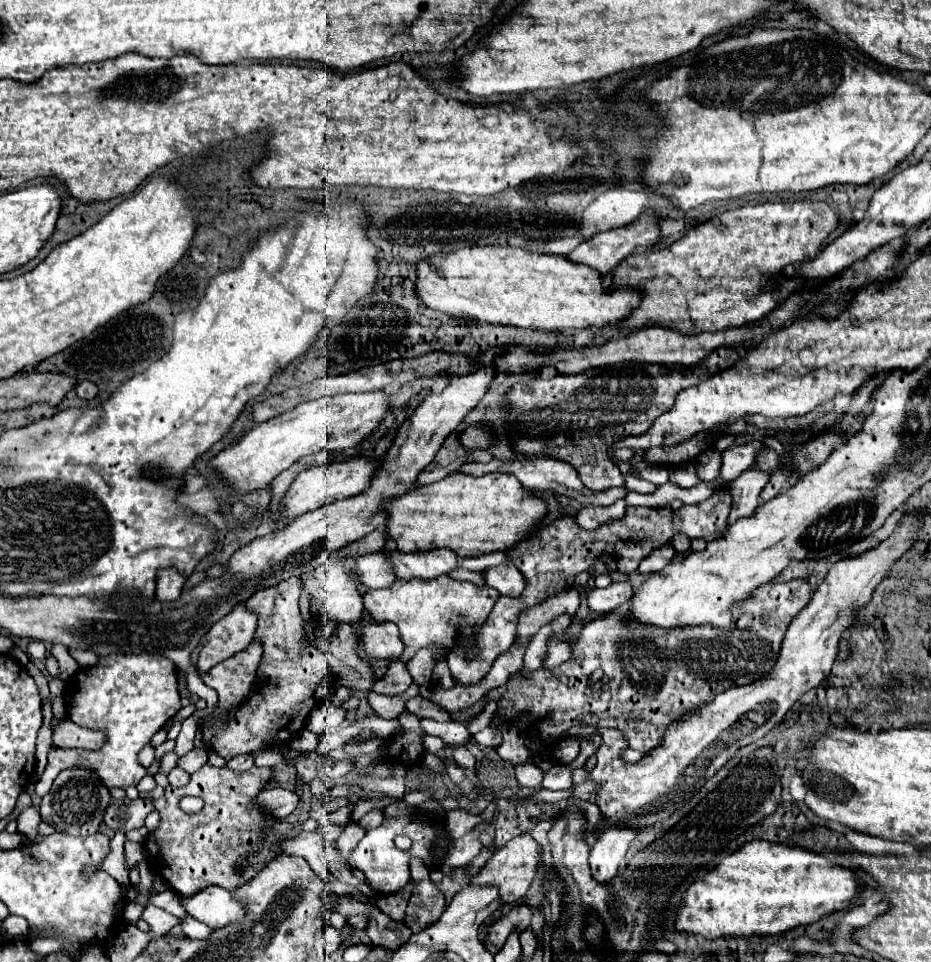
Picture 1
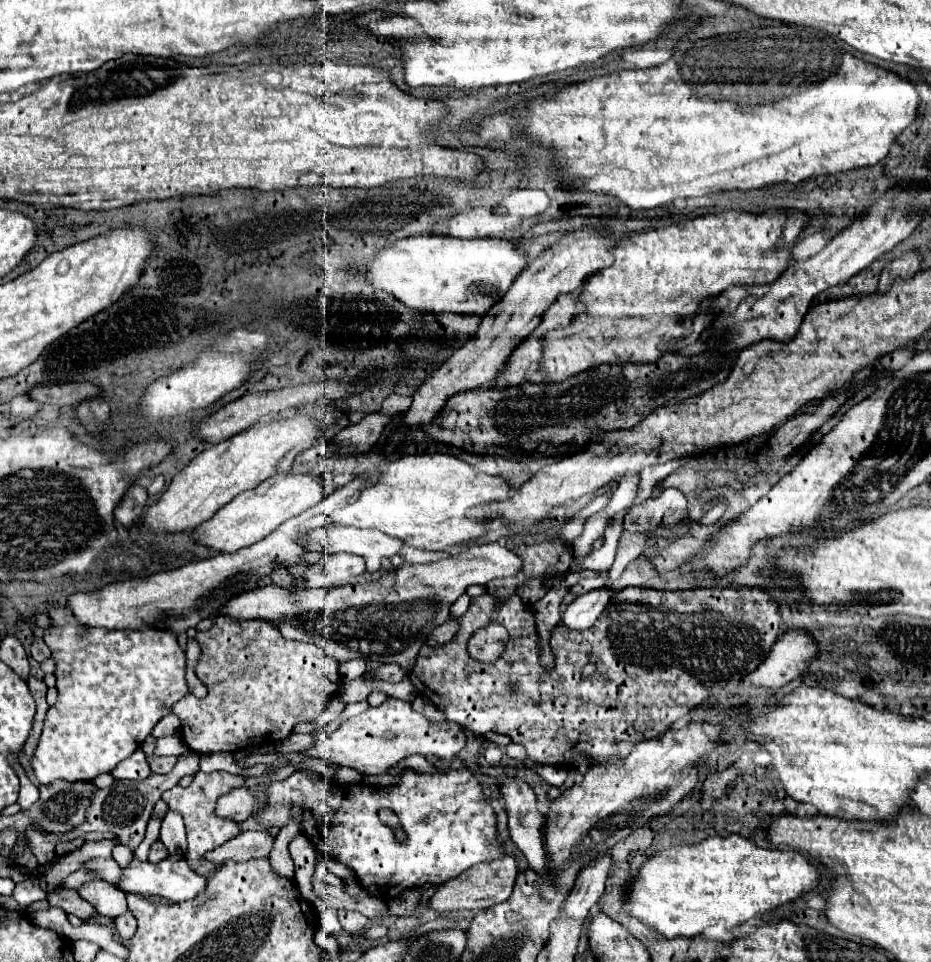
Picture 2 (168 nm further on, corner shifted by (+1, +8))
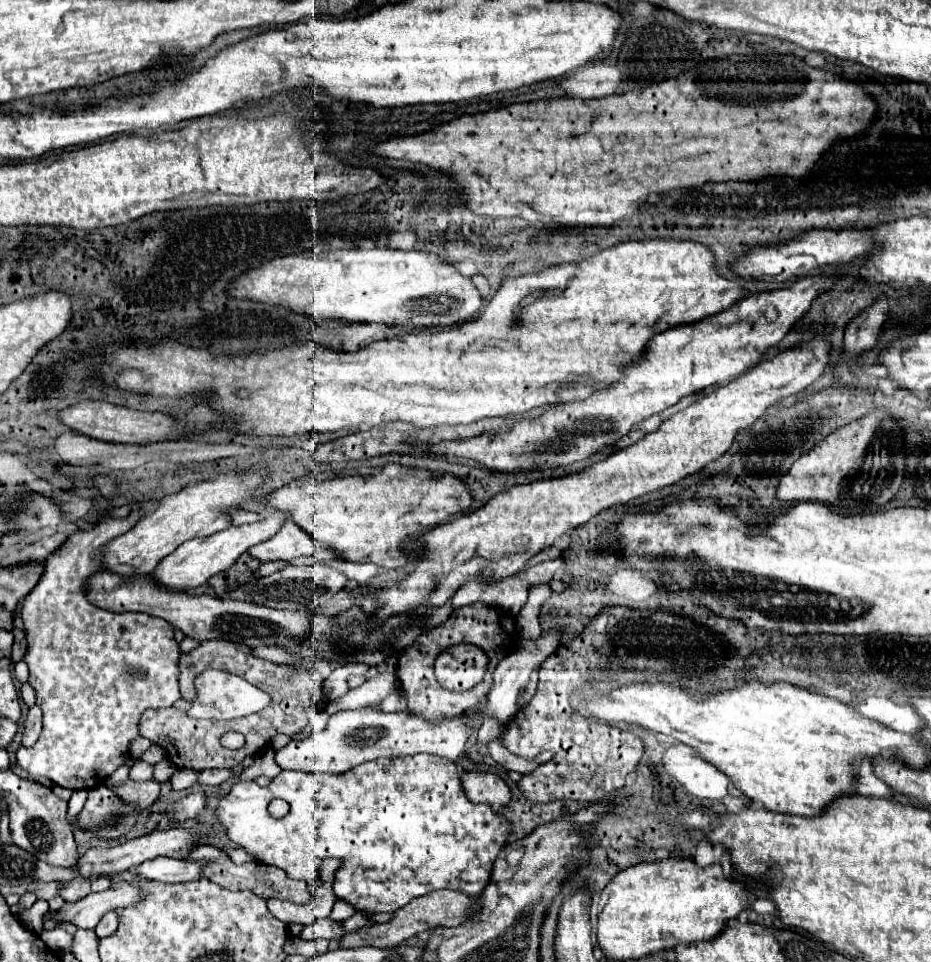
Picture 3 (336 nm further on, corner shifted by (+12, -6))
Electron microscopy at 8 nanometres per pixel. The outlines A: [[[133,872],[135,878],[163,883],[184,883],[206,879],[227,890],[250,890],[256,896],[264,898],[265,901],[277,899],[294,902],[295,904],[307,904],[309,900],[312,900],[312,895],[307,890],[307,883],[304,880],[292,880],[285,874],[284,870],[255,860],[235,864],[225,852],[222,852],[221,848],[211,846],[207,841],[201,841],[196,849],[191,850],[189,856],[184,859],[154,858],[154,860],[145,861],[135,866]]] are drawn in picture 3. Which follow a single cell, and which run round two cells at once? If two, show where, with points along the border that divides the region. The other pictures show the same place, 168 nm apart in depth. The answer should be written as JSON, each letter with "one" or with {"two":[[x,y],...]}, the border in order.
{"A":{"two":[[183,859],[198,861],[201,864],[200,878]]}}

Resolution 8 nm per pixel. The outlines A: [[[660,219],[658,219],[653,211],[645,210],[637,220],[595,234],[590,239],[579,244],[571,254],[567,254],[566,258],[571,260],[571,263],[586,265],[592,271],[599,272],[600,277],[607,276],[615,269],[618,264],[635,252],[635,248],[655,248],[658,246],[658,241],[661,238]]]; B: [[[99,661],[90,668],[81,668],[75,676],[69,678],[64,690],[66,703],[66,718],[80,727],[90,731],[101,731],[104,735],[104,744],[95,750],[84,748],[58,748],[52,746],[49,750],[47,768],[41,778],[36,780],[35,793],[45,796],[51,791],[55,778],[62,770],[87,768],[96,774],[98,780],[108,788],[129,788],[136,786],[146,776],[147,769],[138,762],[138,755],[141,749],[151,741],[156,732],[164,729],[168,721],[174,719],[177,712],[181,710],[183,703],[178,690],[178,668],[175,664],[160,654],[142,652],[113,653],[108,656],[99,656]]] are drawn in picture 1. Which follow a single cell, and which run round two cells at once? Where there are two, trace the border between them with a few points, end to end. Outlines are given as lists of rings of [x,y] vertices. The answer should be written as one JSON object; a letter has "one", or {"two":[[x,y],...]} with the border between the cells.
{"A":"one","B":"one"}

